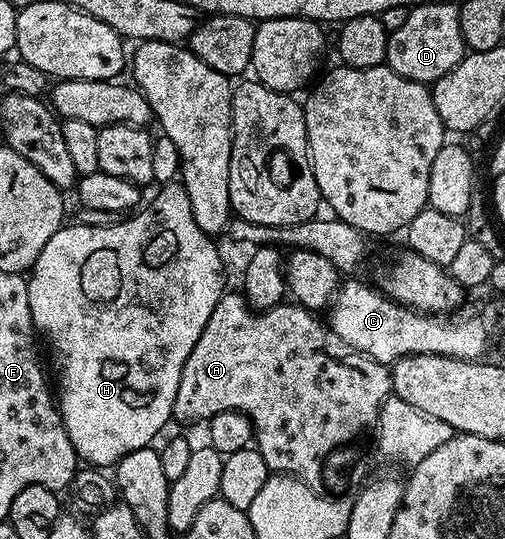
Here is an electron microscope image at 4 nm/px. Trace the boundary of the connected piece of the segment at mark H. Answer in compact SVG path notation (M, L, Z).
M175 180L161 184L157 189L160 190L157 191L156 198L148 206L145 204L137 208L131 216L120 220L117 225L90 227L79 223L65 224L52 236L50 243L42 247L42 255L38 255L26 277L30 315L36 325L36 332L41 338L45 337L52 348L52 365L56 368L54 381L58 386L58 408L60 417L64 420L66 435L70 435L70 443L74 443L77 458L92 467L112 467L130 451L149 448L153 444L152 440L163 431L164 424L173 420L174 395L178 395L178 379L182 379L182 367L186 367L186 359L190 359L194 343L198 343L202 331L206 331L210 314L214 312L214 307L218 307L218 299L226 292L217 242L195 222L190 195L186 195L183 184Z

